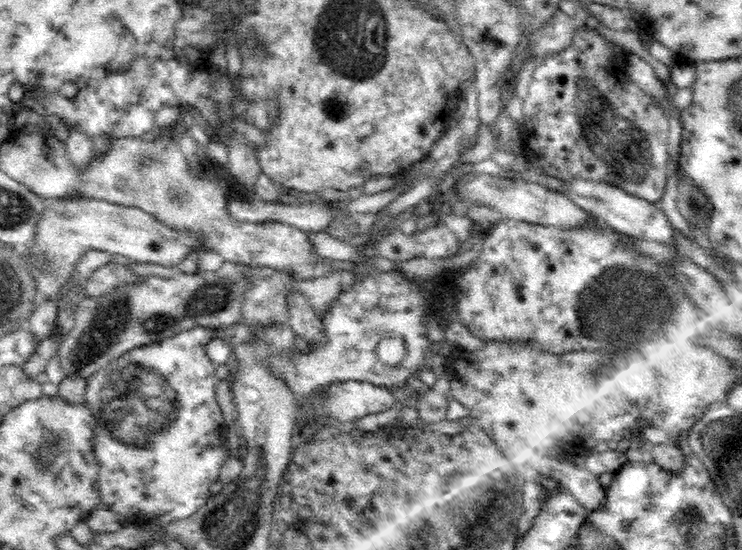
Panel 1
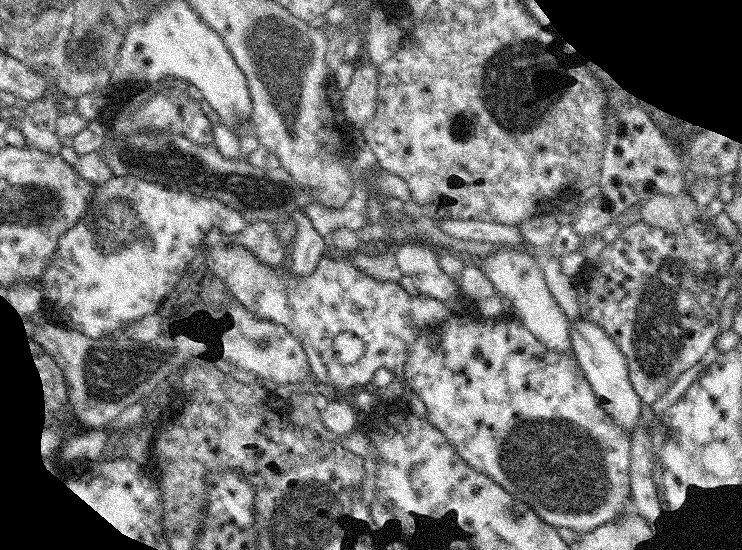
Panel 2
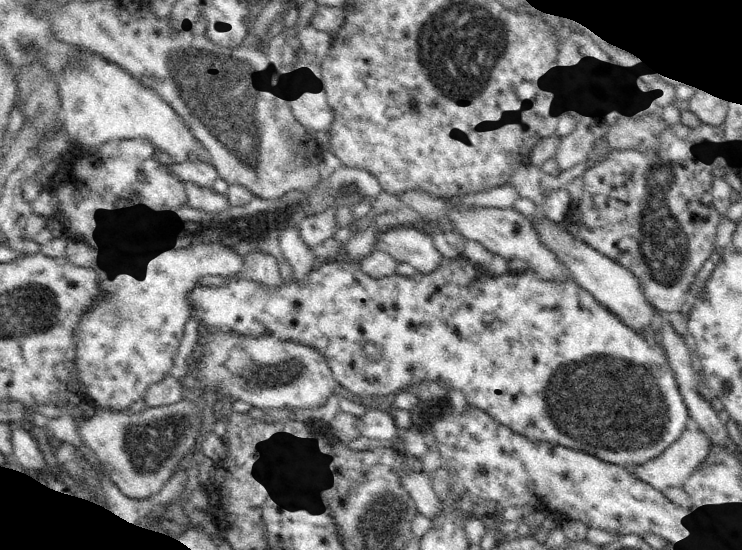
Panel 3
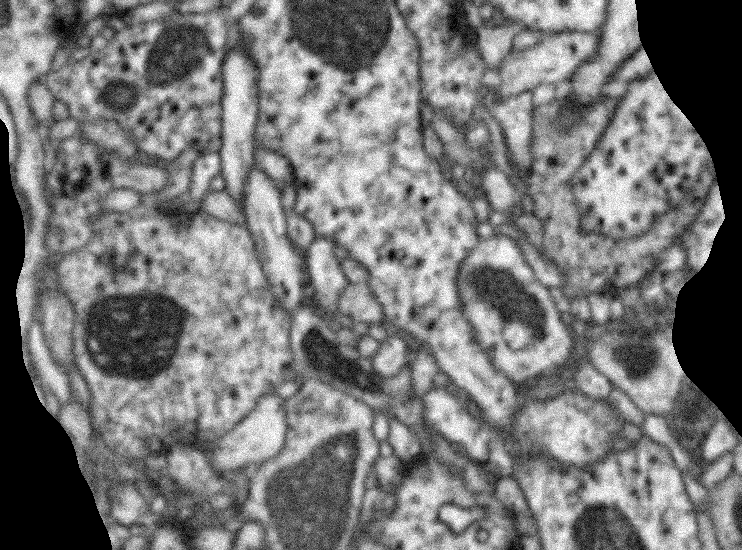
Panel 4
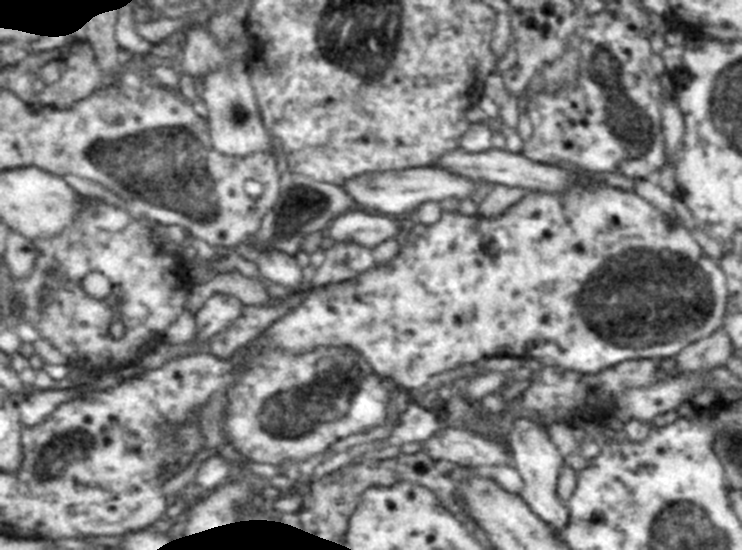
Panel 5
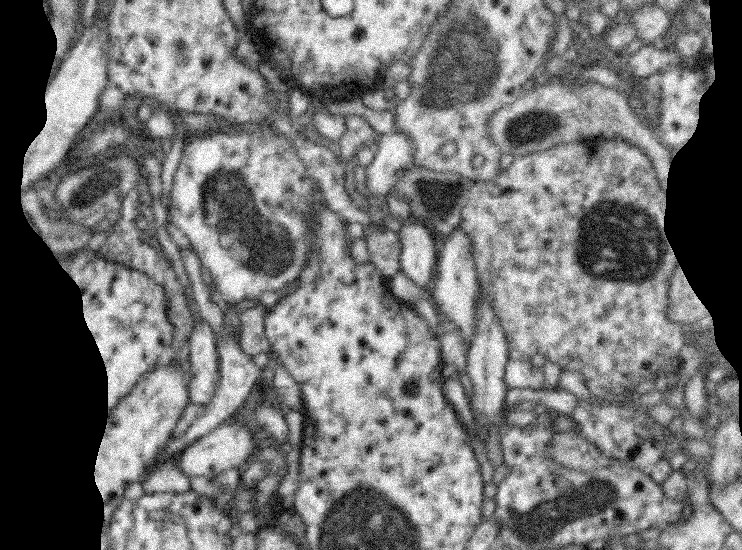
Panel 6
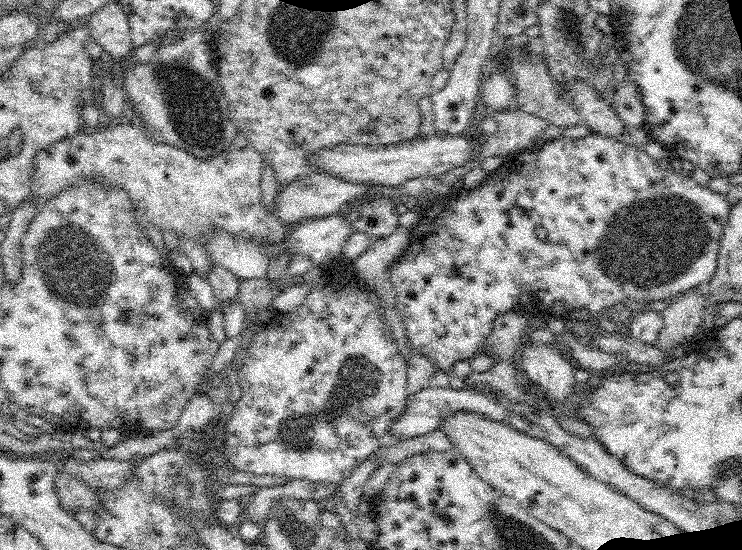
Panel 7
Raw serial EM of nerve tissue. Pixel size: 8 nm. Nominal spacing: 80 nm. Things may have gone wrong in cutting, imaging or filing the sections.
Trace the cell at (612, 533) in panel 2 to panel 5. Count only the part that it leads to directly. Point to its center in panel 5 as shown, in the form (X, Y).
(712, 353)

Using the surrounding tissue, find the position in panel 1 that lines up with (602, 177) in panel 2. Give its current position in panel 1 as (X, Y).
(474, 56)

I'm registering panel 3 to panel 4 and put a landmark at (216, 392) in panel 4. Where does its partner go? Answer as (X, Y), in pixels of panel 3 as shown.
(365, 81)

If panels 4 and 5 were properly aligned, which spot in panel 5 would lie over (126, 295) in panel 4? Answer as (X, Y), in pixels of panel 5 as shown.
(403, 31)

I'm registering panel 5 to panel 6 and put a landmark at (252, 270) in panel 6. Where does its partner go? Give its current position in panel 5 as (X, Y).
(357, 393)

